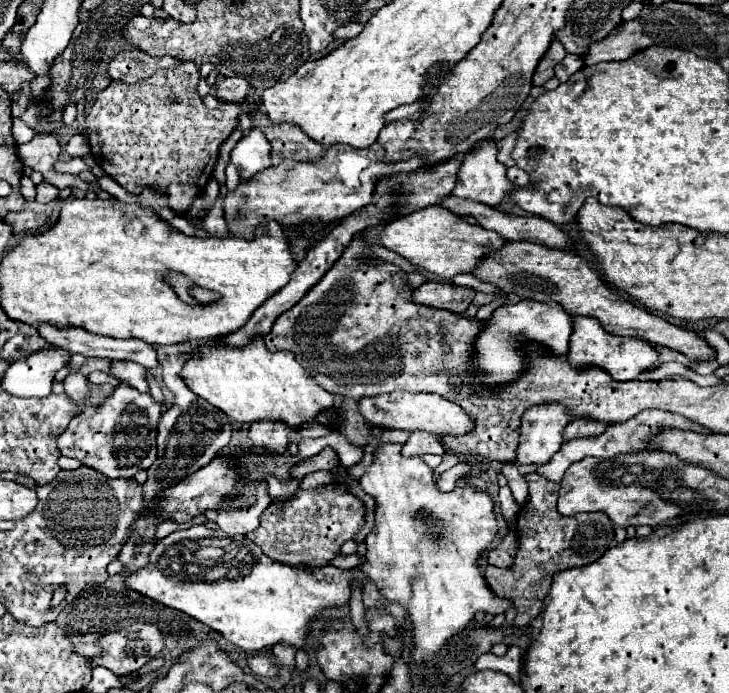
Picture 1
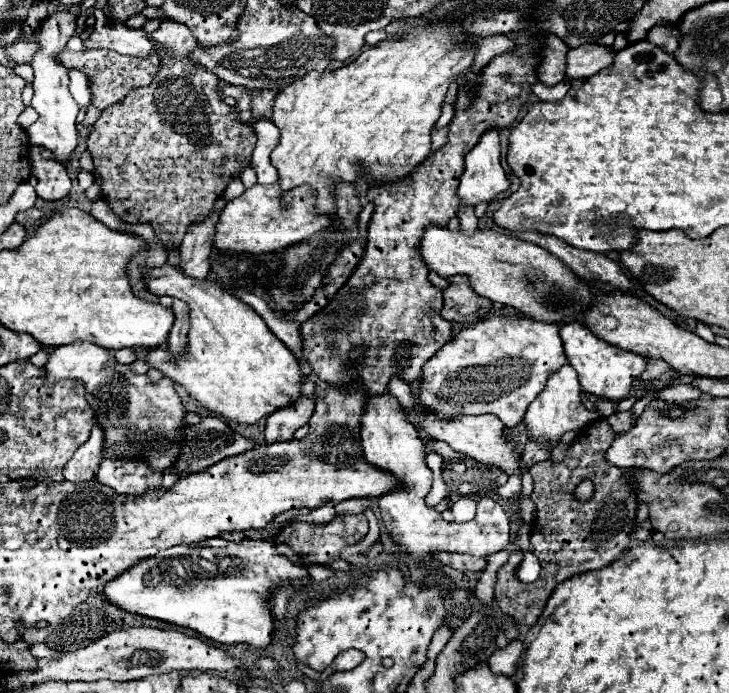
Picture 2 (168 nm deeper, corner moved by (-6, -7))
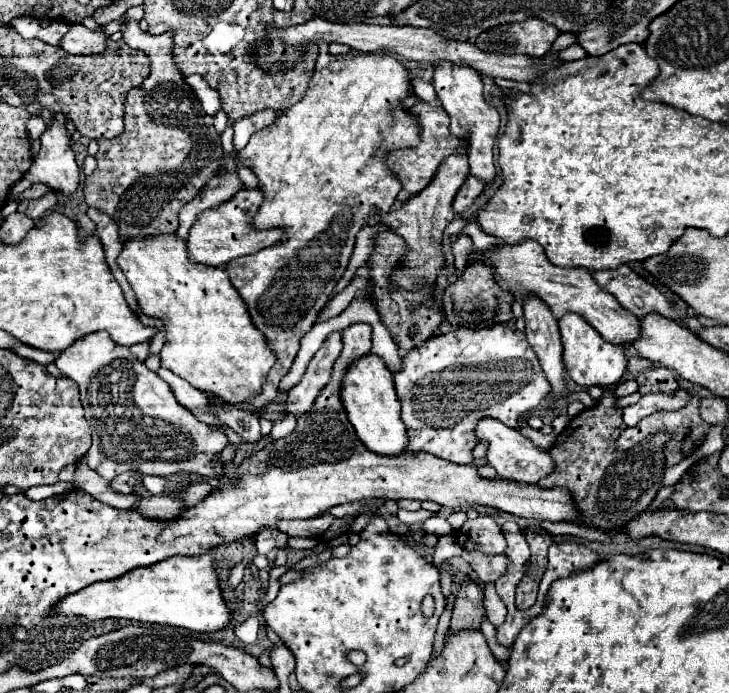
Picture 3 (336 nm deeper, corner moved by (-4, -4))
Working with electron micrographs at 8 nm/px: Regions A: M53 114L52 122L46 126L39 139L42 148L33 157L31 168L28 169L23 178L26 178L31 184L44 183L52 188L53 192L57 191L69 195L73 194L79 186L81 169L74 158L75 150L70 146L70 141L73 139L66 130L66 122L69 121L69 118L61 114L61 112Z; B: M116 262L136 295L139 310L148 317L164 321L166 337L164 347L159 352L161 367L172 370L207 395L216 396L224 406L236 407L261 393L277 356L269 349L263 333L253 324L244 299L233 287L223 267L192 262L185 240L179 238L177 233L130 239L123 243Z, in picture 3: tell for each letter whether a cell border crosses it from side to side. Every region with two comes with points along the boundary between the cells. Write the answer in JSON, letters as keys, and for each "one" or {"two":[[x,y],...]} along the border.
{"A":"one","B":"one"}

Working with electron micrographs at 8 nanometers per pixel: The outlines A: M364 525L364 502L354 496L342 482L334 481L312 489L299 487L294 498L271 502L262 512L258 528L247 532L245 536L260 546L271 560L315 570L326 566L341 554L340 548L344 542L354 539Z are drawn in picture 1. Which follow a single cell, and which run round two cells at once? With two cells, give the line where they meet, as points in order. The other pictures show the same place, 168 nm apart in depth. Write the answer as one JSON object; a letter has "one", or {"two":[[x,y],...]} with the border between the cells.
{"A":"one"}

